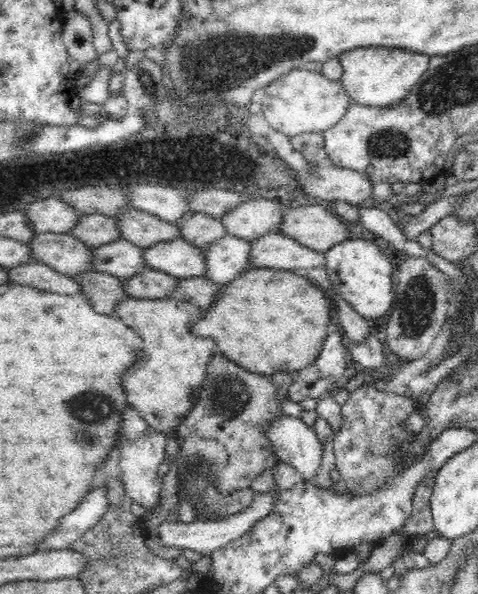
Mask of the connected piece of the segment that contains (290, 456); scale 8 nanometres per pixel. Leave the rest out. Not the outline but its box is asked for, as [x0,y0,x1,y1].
[266,415,323,480]

